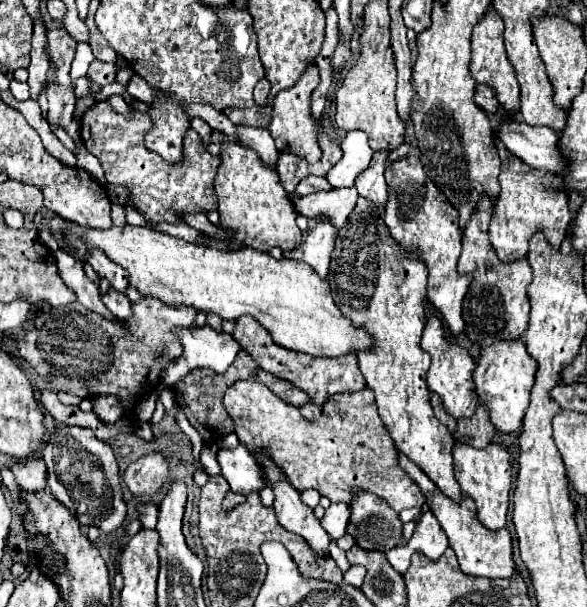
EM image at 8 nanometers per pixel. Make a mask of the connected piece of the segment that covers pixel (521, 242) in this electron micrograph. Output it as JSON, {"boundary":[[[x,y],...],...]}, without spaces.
{"boundary":[[[496,140],[496,144],[498,144],[498,156],[500,156],[500,160],[502,160],[502,174],[500,174],[500,196],[498,196],[498,200],[496,200],[496,204],[494,204],[494,214],[492,214],[492,220],[490,220],[490,242],[492,242],[492,246],[496,248],[496,254],[498,254],[498,258],[500,258],[500,262],[514,262],[514,260],[520,260],[520,258],[524,258],[526,256],[526,252],[528,252],[528,240],[540,230],[540,232],[544,232],[544,236],[546,236],[546,240],[548,240],[548,244],[552,246],[552,248],[560,248],[560,244],[562,244],[562,240],[566,238],[566,232],[568,232],[568,224],[570,224],[570,210],[568,210],[568,196],[564,196],[564,192],[560,191],[559,187],[562,186],[562,178],[559,178],[558,174],[553,172],[544,172],[544,170],[536,170],[536,168],[528,168],[528,164],[524,164],[522,160],[516,160],[516,156],[512,156],[512,154],[508,154],[506,152],[506,148],[504,148],[504,144],[500,144],[498,140]]]}

